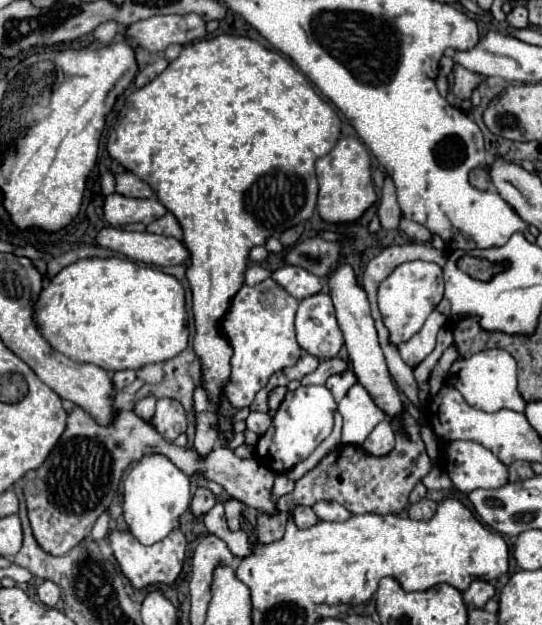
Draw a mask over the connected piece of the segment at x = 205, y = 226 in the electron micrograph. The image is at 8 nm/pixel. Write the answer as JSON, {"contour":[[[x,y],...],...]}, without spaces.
{"contour":[[[220,35],[220,37],[214,37],[214,39],[202,39],[202,41],[194,41],[194,43],[186,45],[182,49],[180,57],[176,61],[172,61],[166,67],[164,73],[160,73],[156,79],[152,79],[144,87],[136,89],[134,93],[130,93],[124,101],[122,111],[118,113],[118,121],[116,121],[114,129],[110,131],[110,137],[108,137],[108,143],[106,143],[110,159],[120,163],[126,171],[134,173],[142,181],[148,181],[148,185],[152,185],[152,191],[158,197],[158,201],[170,213],[174,213],[180,227],[184,229],[182,243],[190,253],[186,277],[188,277],[190,287],[192,287],[194,319],[196,319],[194,353],[196,353],[196,359],[198,359],[200,369],[202,369],[202,387],[206,389],[210,401],[216,403],[216,405],[220,405],[222,389],[224,389],[224,385],[228,385],[230,357],[232,357],[232,347],[228,345],[228,339],[220,333],[220,317],[224,317],[224,313],[228,313],[228,305],[232,303],[232,297],[244,285],[248,255],[250,255],[252,247],[264,245],[266,239],[280,237],[294,223],[302,223],[302,221],[312,217],[314,207],[316,207],[316,197],[318,197],[318,181],[316,181],[316,173],[314,173],[314,161],[330,153],[338,135],[340,135],[340,119],[338,119],[336,111],[332,109],[331,104],[318,97],[318,93],[314,91],[314,87],[306,79],[306,75],[302,71],[298,71],[292,65],[292,61],[286,59],[286,55],[276,53],[276,51],[268,51],[248,37],[232,37],[232,35]]]}

